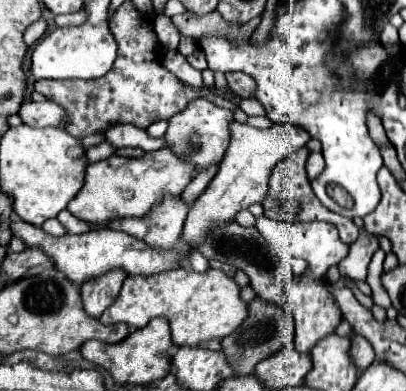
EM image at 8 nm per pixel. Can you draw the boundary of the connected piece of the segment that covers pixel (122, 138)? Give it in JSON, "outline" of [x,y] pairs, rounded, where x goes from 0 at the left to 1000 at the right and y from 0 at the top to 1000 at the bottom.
{"outline":[[[276,320],[261,330],[261,361],[281,366],[281,376],[350,376],[352,386],[384,386],[409,376],[399,350],[379,355],[335,320]]]}

